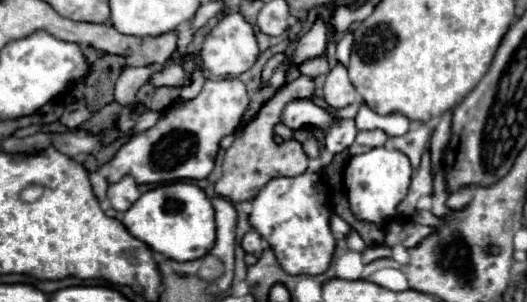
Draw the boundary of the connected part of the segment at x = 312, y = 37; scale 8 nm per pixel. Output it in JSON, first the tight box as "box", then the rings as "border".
{"box":[294,16,330,64],"border":[[[318,16],[312,24],[312,28],[298,40],[296,44],[296,54],[294,54],[294,64],[300,64],[308,58],[320,56],[326,46],[328,46],[328,34],[330,34],[330,24],[326,18]]]}

